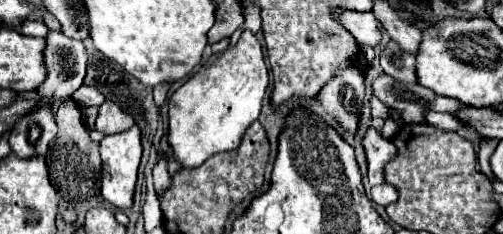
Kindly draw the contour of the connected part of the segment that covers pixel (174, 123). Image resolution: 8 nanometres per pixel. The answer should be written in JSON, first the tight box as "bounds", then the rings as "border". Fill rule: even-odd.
{"bounds":[168,31,268,167],"border":[[[244,31],[234,47],[212,55],[198,73],[180,85],[170,97],[168,143],[182,167],[200,167],[208,157],[232,151],[240,145],[246,129],[258,119],[268,87],[268,69],[258,39]]]}

